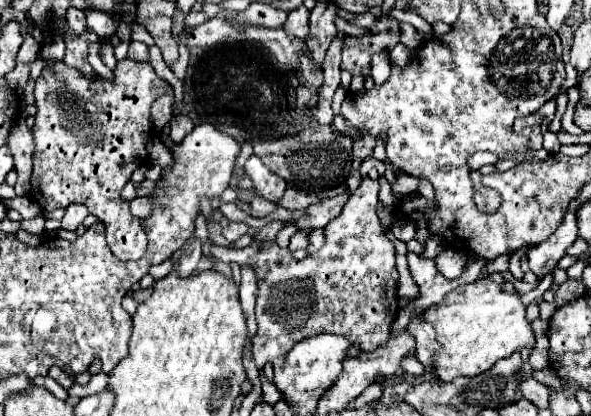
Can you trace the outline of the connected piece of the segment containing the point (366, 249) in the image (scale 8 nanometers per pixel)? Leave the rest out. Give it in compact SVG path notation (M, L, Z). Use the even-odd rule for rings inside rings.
M363 178L363 182L359 184L359 188L351 194L351 198L347 200L347 206L343 208L343 212L339 214L339 218L335 218L335 222L329 222L325 226L325 244L319 252L315 254L309 254L305 256L303 260L293 260L291 256L291 250L289 248L281 248L277 246L277 242L253 242L251 246L247 248L225 248L225 246L211 246L211 254L215 258L219 258L221 262L237 262L237 264L249 264L255 268L257 272L257 278L259 278L259 292L257 292L257 306L255 306L255 314L257 314L257 334L253 336L253 362L255 366L261 370L267 362L275 362L277 358L285 358L287 352L295 346L295 342L307 338L307 334L319 334L319 330L329 330L333 334L347 334L347 338L351 338L351 344L359 344L363 352L371 352L375 350L377 346L381 346L383 342L387 342L389 338L389 330L391 330L391 324L397 316L399 310L398 295L397 295L397 282L399 278L398 271L396 269L396 252L394 244L387 240L384 234L383 227L380 223L379 216L377 216L377 192L379 192L379 180L371 180L371 178Z

